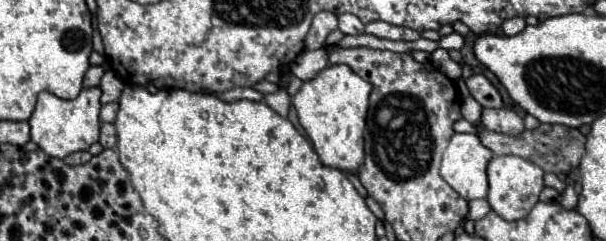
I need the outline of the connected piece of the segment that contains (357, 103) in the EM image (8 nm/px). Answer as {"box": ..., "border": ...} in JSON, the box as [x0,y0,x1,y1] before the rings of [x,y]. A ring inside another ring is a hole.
{"box":[293,65,373,173],"border":[[[329,65],[315,79],[305,81],[293,97],[299,123],[309,135],[313,149],[325,167],[357,173],[363,165],[363,131],[371,89],[373,85],[353,73],[347,65]]]}

